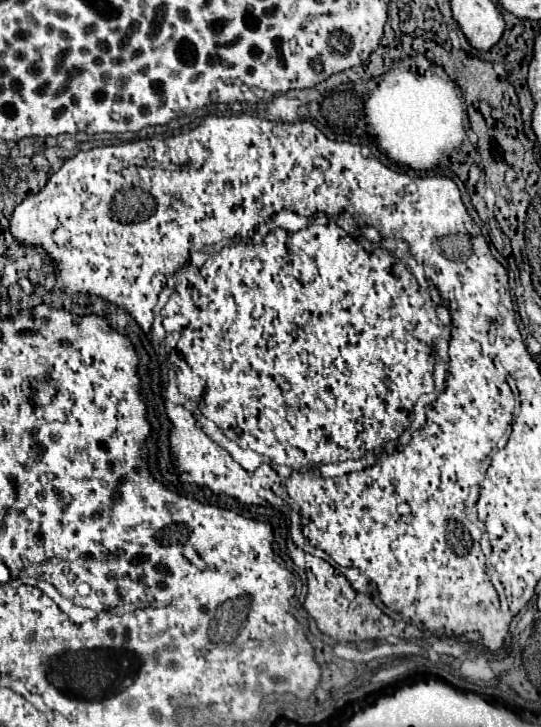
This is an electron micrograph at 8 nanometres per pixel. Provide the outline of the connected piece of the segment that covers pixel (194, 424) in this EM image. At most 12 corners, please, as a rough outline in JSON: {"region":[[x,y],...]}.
{"region":[[165,402],[179,479],[263,505],[247,473],[195,415]]}

